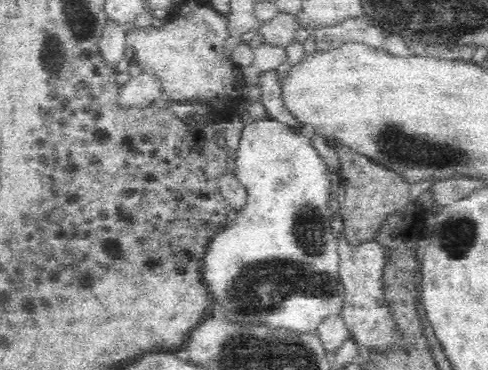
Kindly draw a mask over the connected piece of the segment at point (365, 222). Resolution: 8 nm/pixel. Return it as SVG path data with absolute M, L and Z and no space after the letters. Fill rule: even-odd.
M328 142L327 146L339 162L337 202L343 218L343 234L353 245L364 241L374 241L380 223L386 216L408 203L416 202L418 196L434 184L434 180L430 179L408 181L398 171L384 167L380 161L374 161L366 155L354 152L347 146L334 146L332 142Z

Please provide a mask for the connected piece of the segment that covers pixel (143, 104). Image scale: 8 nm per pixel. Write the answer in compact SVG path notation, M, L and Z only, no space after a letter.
M141 72L138 76L130 77L121 86L120 92L121 102L126 107L138 107L146 111L152 102L156 102L164 94L164 89L162 89L158 74Z

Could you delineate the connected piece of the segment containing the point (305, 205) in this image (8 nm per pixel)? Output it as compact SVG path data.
M267 115L262 120L248 121L240 137L236 163L235 175L240 183L246 187L247 199L240 209L236 210L236 218L228 221L220 232L217 232L207 244L206 252L201 260L200 276L209 302L215 312L222 312L228 322L238 322L238 324L261 324L270 330L285 330L294 335L314 334L317 332L322 320L329 316L341 315L344 308L342 281L340 280L340 257L337 240L332 234L332 210L330 209L330 178L328 177L328 167L318 151L311 145L311 141L304 136L304 133L295 132L295 129L288 127L283 122L278 122Z

